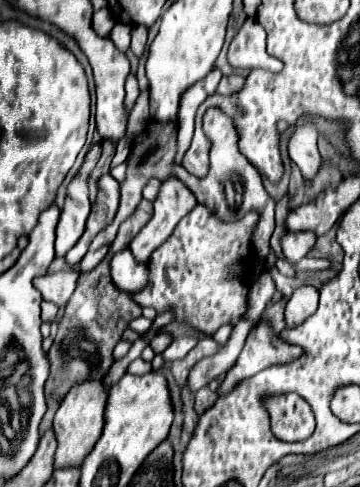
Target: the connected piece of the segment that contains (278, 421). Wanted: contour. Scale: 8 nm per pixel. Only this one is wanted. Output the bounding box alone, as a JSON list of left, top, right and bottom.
[266,393,315,442]

